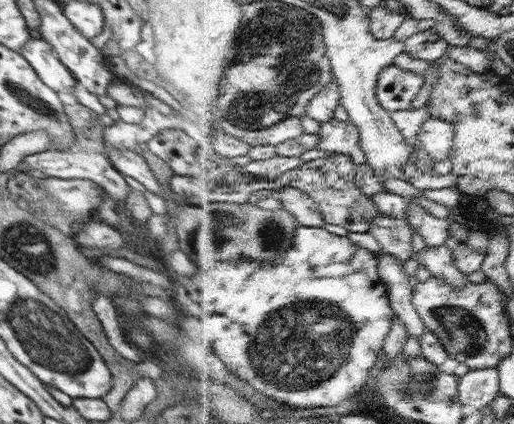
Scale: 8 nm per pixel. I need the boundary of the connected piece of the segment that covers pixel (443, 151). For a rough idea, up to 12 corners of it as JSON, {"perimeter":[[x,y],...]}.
{"perimeter":[[431,116],[420,137],[439,163],[451,157],[456,125]]}

